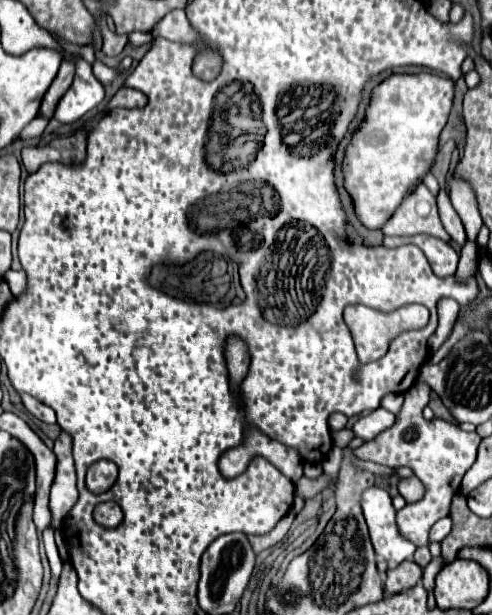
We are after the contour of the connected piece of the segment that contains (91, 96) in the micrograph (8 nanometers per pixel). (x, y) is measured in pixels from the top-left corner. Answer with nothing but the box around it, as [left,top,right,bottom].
[54,59,104,123]

